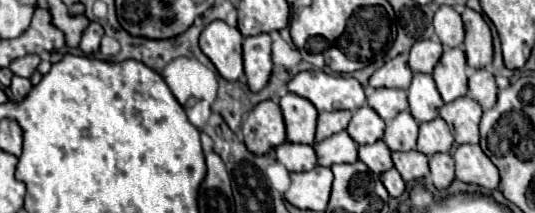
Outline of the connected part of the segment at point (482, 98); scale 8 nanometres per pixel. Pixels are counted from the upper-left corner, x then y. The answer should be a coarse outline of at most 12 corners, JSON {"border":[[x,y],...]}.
{"border":[[483,68],[469,76],[469,96],[489,110],[497,98],[493,74]]}

